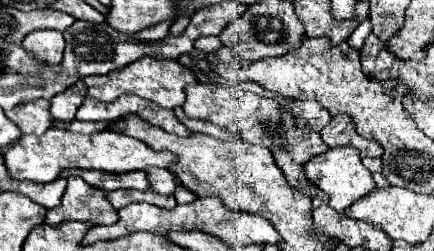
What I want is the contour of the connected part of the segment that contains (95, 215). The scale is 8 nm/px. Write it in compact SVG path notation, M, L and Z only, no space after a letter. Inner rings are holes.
M68 178L62 206L48 210L46 224L58 226L68 220L90 220L94 224L118 222L118 212L106 202L106 192L86 184L82 178Z

